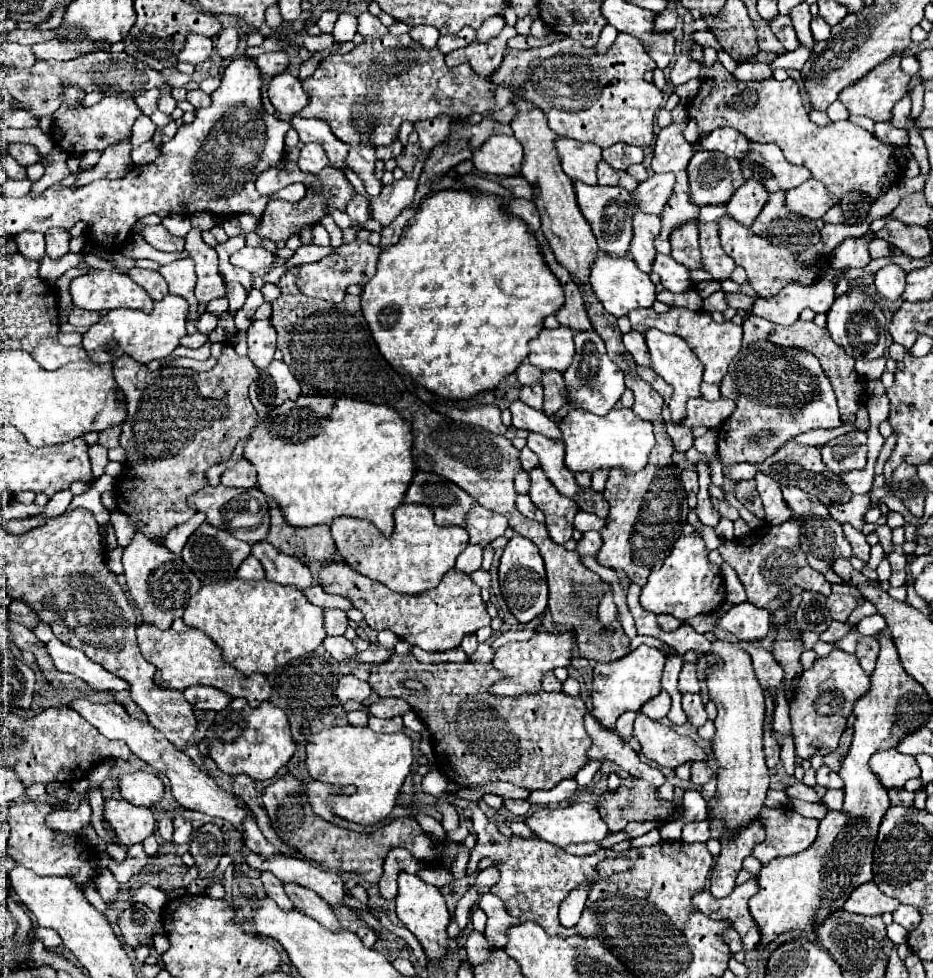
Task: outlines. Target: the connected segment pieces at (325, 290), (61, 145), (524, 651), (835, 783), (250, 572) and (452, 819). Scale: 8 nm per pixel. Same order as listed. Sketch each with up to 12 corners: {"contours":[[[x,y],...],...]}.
{"contours":[[[340,245],[302,265],[296,285],[308,297],[340,303],[352,283],[374,277],[380,247]],[[63,83],[52,139],[70,155],[104,151],[132,135],[134,99],[86,93]],[[536,631],[496,651],[504,697],[538,693],[550,669],[570,665],[572,633]],[[830,767],[816,771],[818,785],[826,789],[842,789],[844,781]],[[254,555],[236,575],[248,581],[264,579],[264,567]],[[438,799],[446,833],[458,829],[456,809],[447,799]]]}

